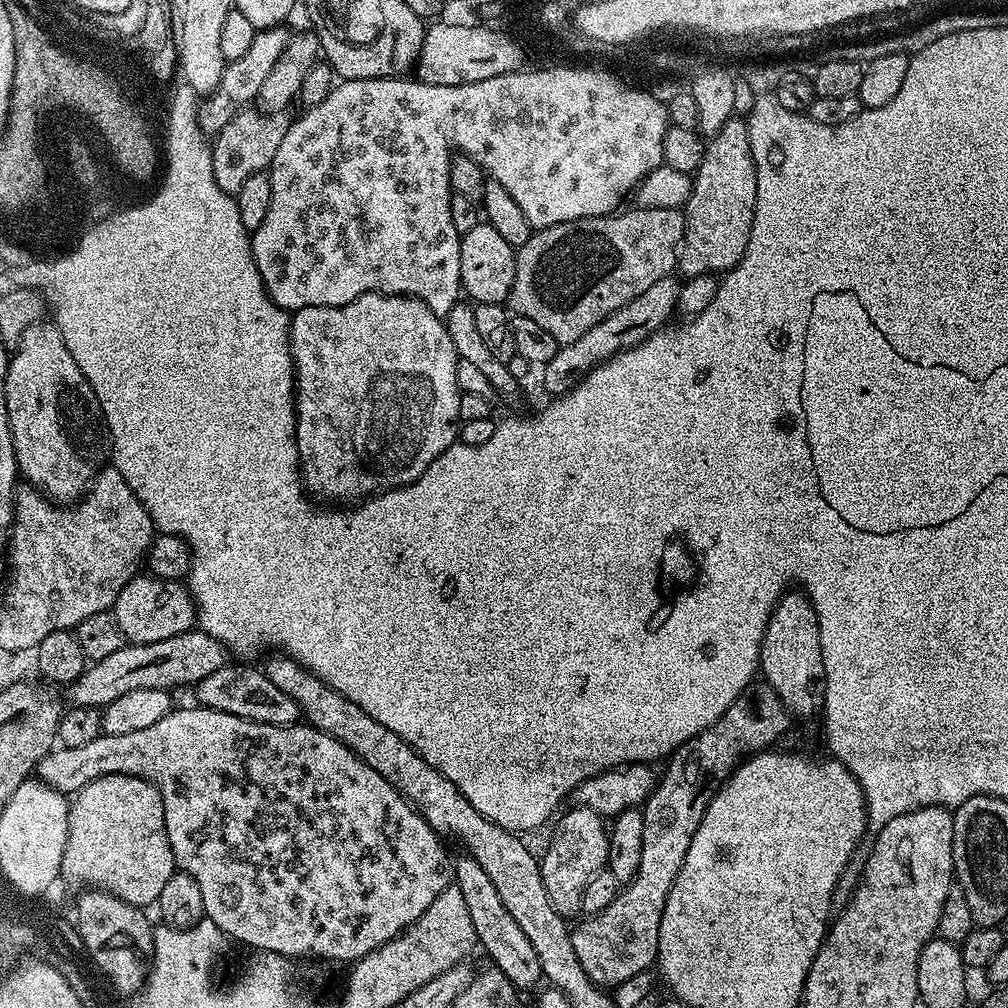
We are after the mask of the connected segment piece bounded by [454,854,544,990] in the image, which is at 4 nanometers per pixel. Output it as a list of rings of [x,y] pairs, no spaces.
[[[467,854],[457,855],[454,860],[454,883],[458,890],[462,890],[462,898],[466,898],[466,907],[470,909],[470,919],[474,921],[474,930],[479,947],[488,951],[489,961],[494,962],[506,978],[517,990],[532,988],[536,983],[541,983],[544,971],[542,962],[538,960],[538,953],[534,946],[530,946],[530,938],[522,934],[522,926],[514,922],[510,910],[502,902],[498,890],[494,890],[494,882],[490,882],[490,874],[478,866],[474,857]]]

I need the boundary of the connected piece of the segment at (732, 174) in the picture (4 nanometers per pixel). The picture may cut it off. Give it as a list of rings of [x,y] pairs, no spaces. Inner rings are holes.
[[[733,118],[727,120],[722,126],[722,130],[718,130],[707,141],[704,157],[700,163],[700,167],[696,169],[694,173],[694,179],[692,182],[692,193],[688,199],[687,204],[684,205],[682,211],[684,214],[684,242],[680,245],[678,253],[678,268],[679,271],[684,271],[685,277],[689,276],[710,276],[713,274],[723,274],[725,272],[732,271],[736,267],[736,264],[742,258],[742,254],[746,254],[746,246],[750,242],[750,230],[754,226],[754,210],[756,209],[756,163],[752,157],[752,151],[750,150],[750,130],[748,129],[747,119]]]

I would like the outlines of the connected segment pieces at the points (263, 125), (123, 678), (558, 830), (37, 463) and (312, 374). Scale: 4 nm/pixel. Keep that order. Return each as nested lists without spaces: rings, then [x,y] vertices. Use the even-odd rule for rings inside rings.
[[[248,106],[236,113],[236,117],[215,135],[211,141],[212,169],[214,180],[222,191],[235,194],[242,190],[246,178],[250,174],[258,174],[271,169],[274,154],[278,154],[278,146],[282,146],[282,138],[286,138],[286,130],[290,123],[287,111],[264,112]]]
[[[199,630],[174,634],[174,638],[162,638],[162,642],[149,644],[129,644],[114,650],[114,654],[89,663],[78,679],[67,687],[68,704],[73,708],[107,708],[114,698],[130,694],[130,690],[173,690],[183,684],[195,686],[202,678],[222,670],[230,663],[230,653],[218,638]]]
[[[574,806],[555,821],[555,828],[546,852],[540,856],[540,873],[551,905],[560,916],[571,918],[581,911],[582,895],[590,878],[603,871],[608,862],[608,830],[596,811]]]
[[[55,323],[30,325],[11,353],[6,410],[19,475],[55,503],[68,506],[79,501],[106,464],[105,453],[100,453],[96,441],[102,436],[102,417],[94,390],[84,380],[70,350],[66,350]]]
[[[367,292],[354,298],[354,302],[337,308],[306,306],[291,313],[288,342],[292,345],[292,365],[296,368],[296,445],[300,478],[313,497],[324,495],[329,496],[332,502],[359,502],[369,496],[377,496],[379,492],[389,492],[412,484],[426,471],[430,462],[434,462],[434,458],[457,443],[462,421],[458,414],[461,391],[456,377],[456,347],[448,333],[447,323],[415,296],[385,296],[383,292]]]

